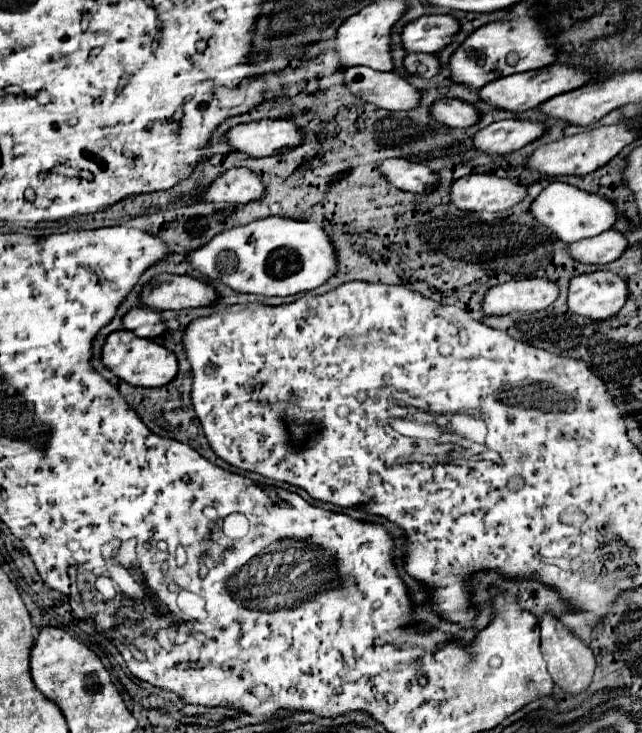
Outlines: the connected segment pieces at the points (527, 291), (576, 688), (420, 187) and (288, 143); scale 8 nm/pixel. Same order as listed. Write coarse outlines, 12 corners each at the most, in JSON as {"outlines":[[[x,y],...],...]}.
{"outlines":[[[550,280],[498,284],[484,294],[486,316],[536,312],[558,298]],[[544,616],[542,654],[554,684],[586,690],[594,652]],[[406,158],[378,164],[380,174],[406,192],[430,192],[436,176]],[[290,120],[234,126],[234,152],[264,158],[298,146]]]}

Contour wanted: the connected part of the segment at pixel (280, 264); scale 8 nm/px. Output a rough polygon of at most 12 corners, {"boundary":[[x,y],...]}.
{"boundary":[[280,216],[188,252],[212,282],[260,296],[336,272],[328,234]]}

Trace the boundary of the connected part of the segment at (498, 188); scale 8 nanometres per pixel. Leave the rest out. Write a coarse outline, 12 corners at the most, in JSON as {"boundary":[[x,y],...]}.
{"boundary":[[494,174],[450,186],[458,210],[502,212],[526,188]]}

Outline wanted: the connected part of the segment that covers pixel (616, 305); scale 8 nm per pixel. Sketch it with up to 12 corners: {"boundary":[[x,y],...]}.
{"boundary":[[612,272],[570,280],[568,308],[604,320],[626,302],[626,282]]}

